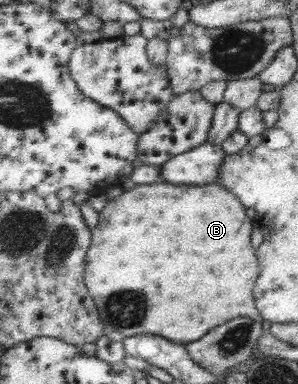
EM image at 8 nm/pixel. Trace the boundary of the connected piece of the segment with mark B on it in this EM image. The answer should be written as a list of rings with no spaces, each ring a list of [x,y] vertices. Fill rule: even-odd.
[[[162,180],[160,183],[133,184],[132,188],[126,189],[118,198],[109,199],[103,210],[98,214],[97,227],[92,231],[93,237],[91,249],[87,252],[87,266],[85,269],[85,282],[96,306],[99,307],[99,315],[108,331],[117,330],[125,338],[142,334],[152,334],[168,338],[181,345],[207,337],[213,329],[232,321],[234,318],[249,317],[254,321],[262,322],[264,319],[256,306],[255,286],[261,273],[260,262],[256,256],[256,250],[250,246],[250,236],[254,232],[255,218],[250,218],[246,212],[246,206],[227,187],[219,182],[207,185],[187,185]]]

